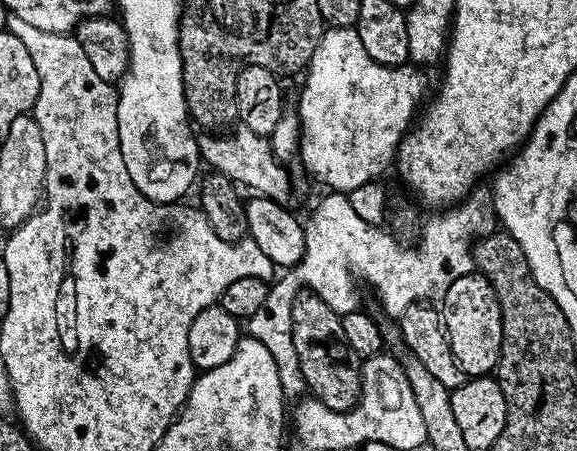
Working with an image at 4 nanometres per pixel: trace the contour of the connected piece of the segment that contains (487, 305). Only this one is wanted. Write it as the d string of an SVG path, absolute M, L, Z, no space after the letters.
M476 271L455 279L455 283L447 287L447 295L440 302L439 312L457 366L465 372L466 378L490 376L501 358L503 319L499 299L495 299L489 280Z

